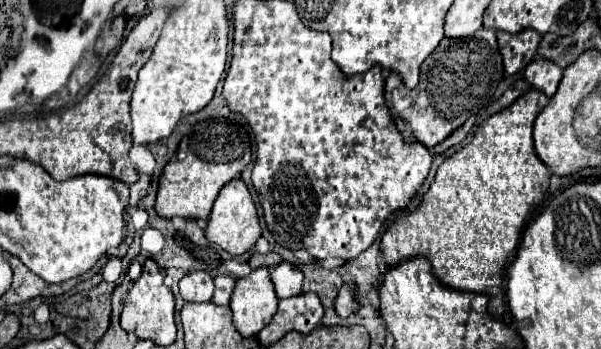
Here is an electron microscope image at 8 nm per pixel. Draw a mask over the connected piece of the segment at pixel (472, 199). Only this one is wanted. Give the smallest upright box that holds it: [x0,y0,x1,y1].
[381,89,551,317]

